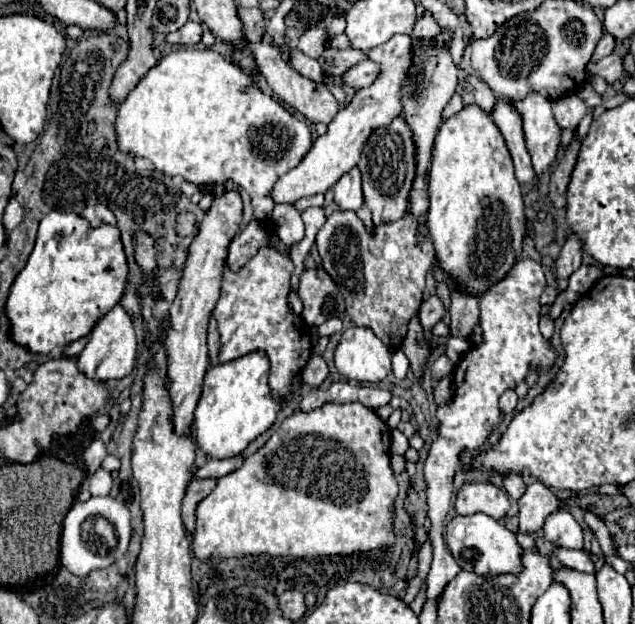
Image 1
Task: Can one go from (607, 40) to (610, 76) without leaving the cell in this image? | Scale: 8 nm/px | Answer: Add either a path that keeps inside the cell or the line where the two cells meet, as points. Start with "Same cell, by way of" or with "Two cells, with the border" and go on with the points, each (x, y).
Two cells, with the border (592, 59), (594, 61), (597, 61), (601, 58), (604, 58), (605, 56), (609, 56), (609, 54), (612, 54), (614, 52)

